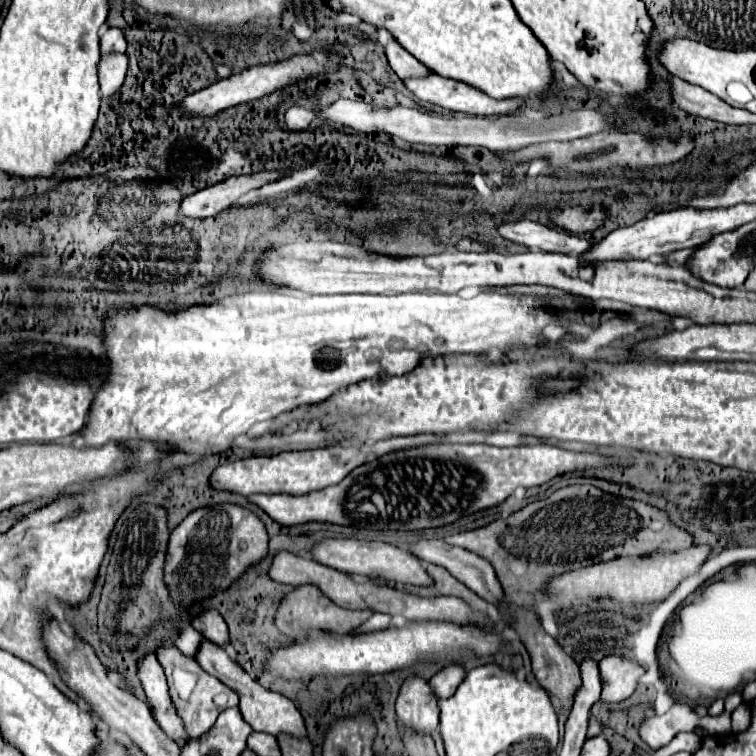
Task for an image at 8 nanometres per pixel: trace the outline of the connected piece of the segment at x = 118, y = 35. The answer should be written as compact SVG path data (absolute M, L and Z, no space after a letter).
M111 26L111 28L107 28L105 32L103 32L103 36L101 36L101 50L115 50L115 52L125 52L125 46L127 46L127 42L125 42L125 36L123 36L123 30L121 28L115 28L115 26Z

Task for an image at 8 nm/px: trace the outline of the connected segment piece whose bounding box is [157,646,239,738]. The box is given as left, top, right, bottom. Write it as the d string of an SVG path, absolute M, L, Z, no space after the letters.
M161 646L157 652L157 660L163 666L163 672L167 676L167 684L169 684L169 696L171 702L179 714L179 718L185 724L185 732L191 738L199 738L201 734L205 734L217 720L219 712L223 712L225 708L237 706L239 698L237 694L223 686L215 676L207 674L195 658L189 658L185 654L181 654L175 646Z

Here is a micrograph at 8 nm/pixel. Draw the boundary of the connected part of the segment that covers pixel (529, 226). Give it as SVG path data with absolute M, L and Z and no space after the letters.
M517 220L517 222L503 222L497 226L499 234L515 244L525 244L531 250L543 252L559 252L559 254L583 254L591 242L569 232L547 228L543 224L531 220Z

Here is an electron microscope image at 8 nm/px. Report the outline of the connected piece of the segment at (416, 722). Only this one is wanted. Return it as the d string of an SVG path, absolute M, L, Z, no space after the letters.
M411 676L405 678L397 696L397 722L405 728L431 734L439 724L437 696L429 680Z

